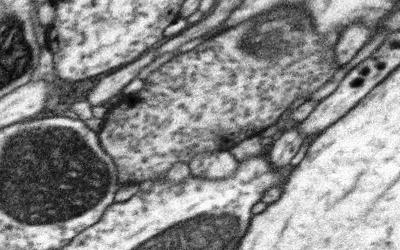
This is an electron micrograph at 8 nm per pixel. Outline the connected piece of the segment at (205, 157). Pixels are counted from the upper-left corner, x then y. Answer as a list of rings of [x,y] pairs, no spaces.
[[[229,149],[196,153],[189,164],[191,174],[200,179],[224,179],[232,175],[236,167],[238,160]]]

